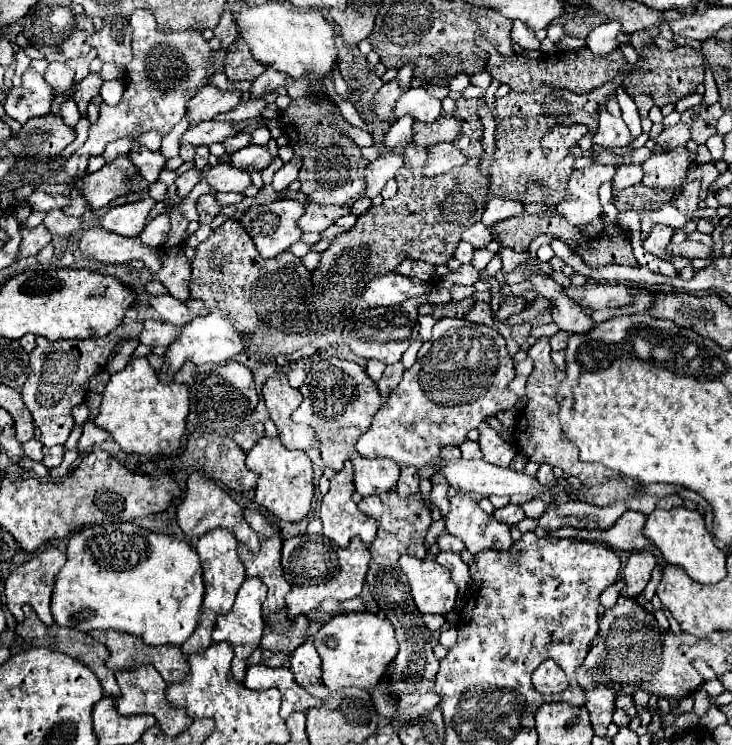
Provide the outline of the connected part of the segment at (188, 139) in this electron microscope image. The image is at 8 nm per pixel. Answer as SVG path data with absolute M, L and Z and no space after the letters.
M210 120L210 122L202 122L200 126L190 128L188 132L182 134L180 144L192 144L192 146L210 146L212 142L224 142L226 138L238 134L234 130L236 122L228 122L228 120Z

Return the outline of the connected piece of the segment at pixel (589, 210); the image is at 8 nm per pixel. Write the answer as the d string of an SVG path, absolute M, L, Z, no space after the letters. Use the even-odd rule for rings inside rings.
M590 164L586 168L574 170L566 186L566 200L562 200L556 210L574 226L588 224L602 214L598 188L602 182L612 180L614 172L614 166L602 164Z

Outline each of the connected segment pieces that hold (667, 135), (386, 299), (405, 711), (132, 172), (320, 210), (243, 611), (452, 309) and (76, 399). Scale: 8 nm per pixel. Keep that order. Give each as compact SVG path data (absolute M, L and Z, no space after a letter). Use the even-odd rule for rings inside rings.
M678 122L676 126L664 128L662 134L654 140L658 150L666 150L666 148L676 148L676 146L686 146L686 142L690 140L690 128L686 128L686 124Z
M388 272L368 282L364 290L364 300L370 306L394 306L402 304L410 296L420 296L424 292L426 284L418 278L406 278L398 272Z
M390 490L382 496L366 496L358 508L378 520L378 534L374 538L374 542L370 544L370 566L368 566L368 574L366 574L366 582L370 586L370 594L376 600L378 608L382 608L388 616L388 620L394 624L396 628L396 638L400 644L400 650L392 662L392 694L400 696L398 702L398 714L392 718L392 722L408 722L408 720L416 720L422 714L430 712L438 702L440 696L434 692L434 680L438 674L438 660L432 652L430 646L430 630L424 626L422 622L422 614L418 612L412 596L410 596L410 586L408 580L398 564L398 558L402 554L412 554L418 558L426 556L426 546L424 546L424 538L426 538L426 530L432 522L430 518L430 510L424 504L422 494L414 494L408 498L400 498L396 494L396 490Z
M118 156L98 172L86 174L84 184L86 188L82 190L82 196L88 200L92 210L104 208L118 196L142 192L148 188L148 182L142 180L142 174L134 168L134 164L130 164L128 156Z
M310 202L306 206L306 214L298 220L298 226L304 232L322 232L326 230L330 224L336 222L336 218L350 214L350 208L334 208L334 206L320 206Z
M246 578L244 584L240 586L238 594L236 594L236 602L230 610L230 614L222 614L216 620L216 628L212 632L212 640L214 642L222 642L228 640L234 644L236 652L234 652L234 660L232 660L232 674L238 682L244 682L244 674L246 674L246 662L252 654L252 650L256 650L260 646L262 640L262 632L264 632L264 620L262 620L262 602L266 598L266 584L258 578Z
M464 298L464 300L460 300L460 302L448 302L448 304L438 304L438 306L434 306L434 318L444 318L444 316L466 316L470 310L472 310L472 306L474 306L476 302L472 300L472 298Z
M124 318L122 324L104 338L56 340L56 342L36 338L36 348L30 352L32 376L28 376L28 382L22 386L22 400L34 418L34 426L40 428L42 432L40 442L44 446L56 446L56 444L66 442L74 426L72 408L86 400L90 378L104 370L108 354L118 344L118 340L128 338L128 336L136 338L140 336L142 328L144 328L144 322Z

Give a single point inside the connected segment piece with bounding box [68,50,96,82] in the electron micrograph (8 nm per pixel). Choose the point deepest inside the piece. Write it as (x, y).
(80, 65)

